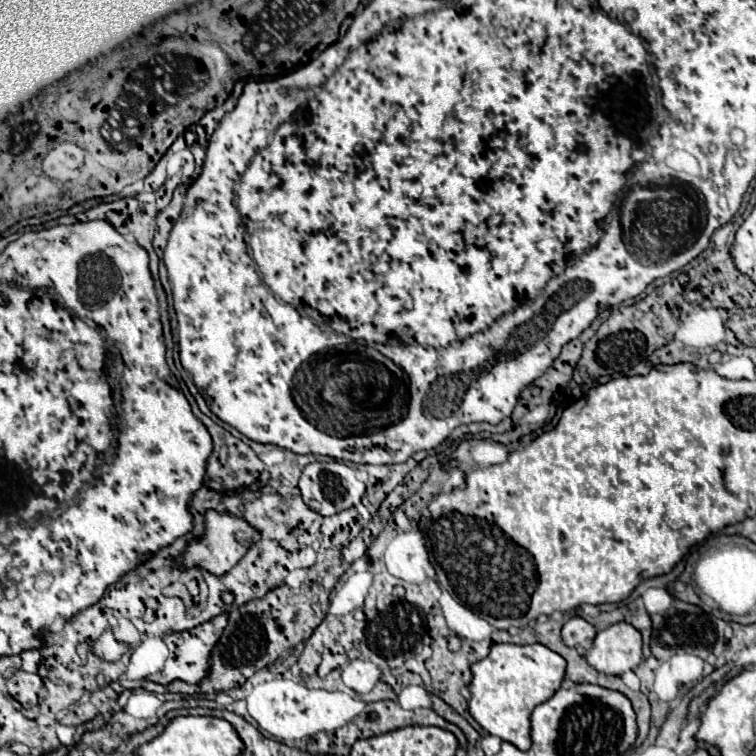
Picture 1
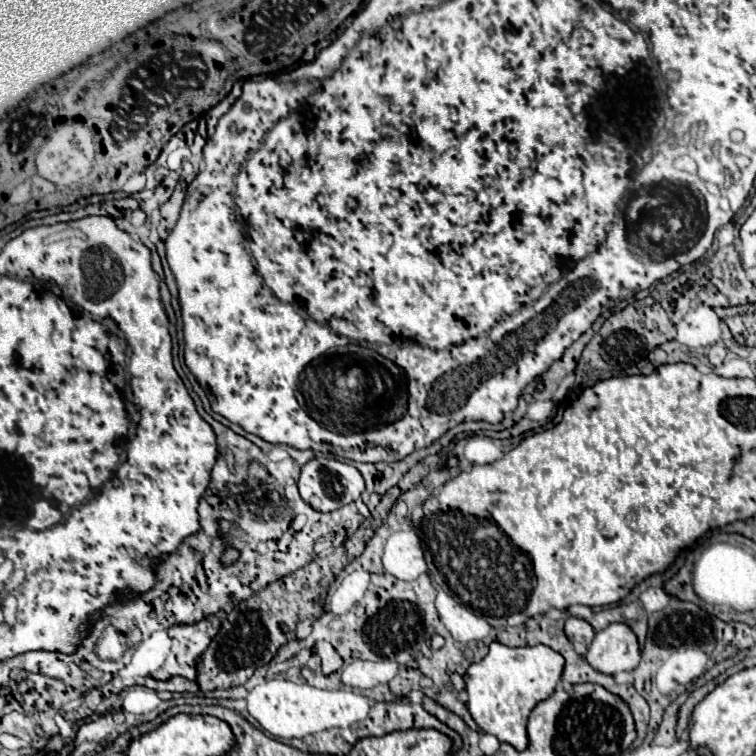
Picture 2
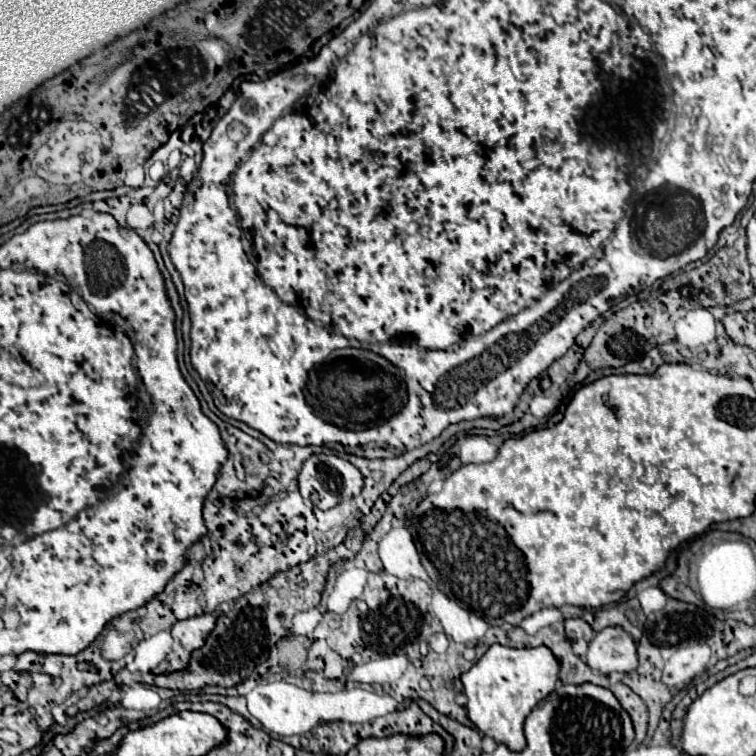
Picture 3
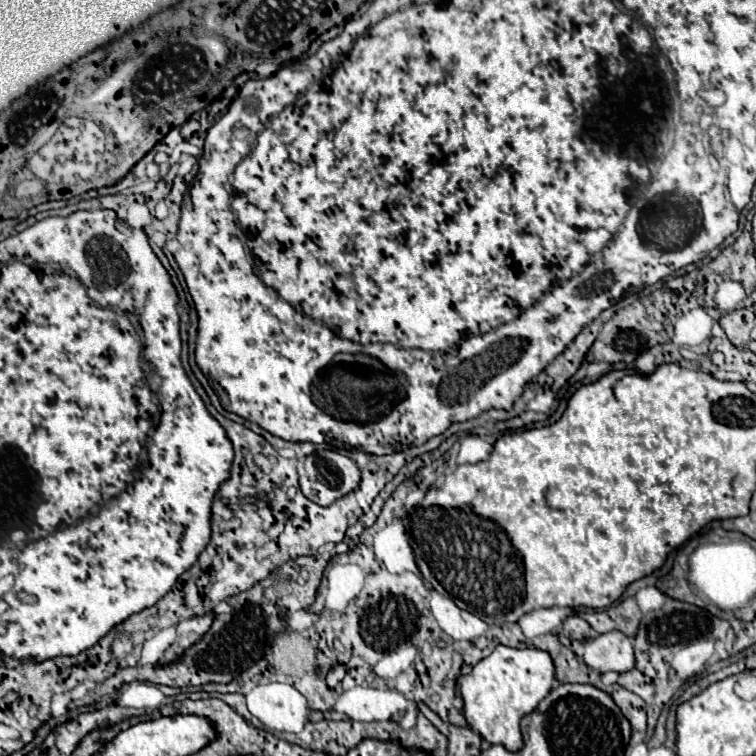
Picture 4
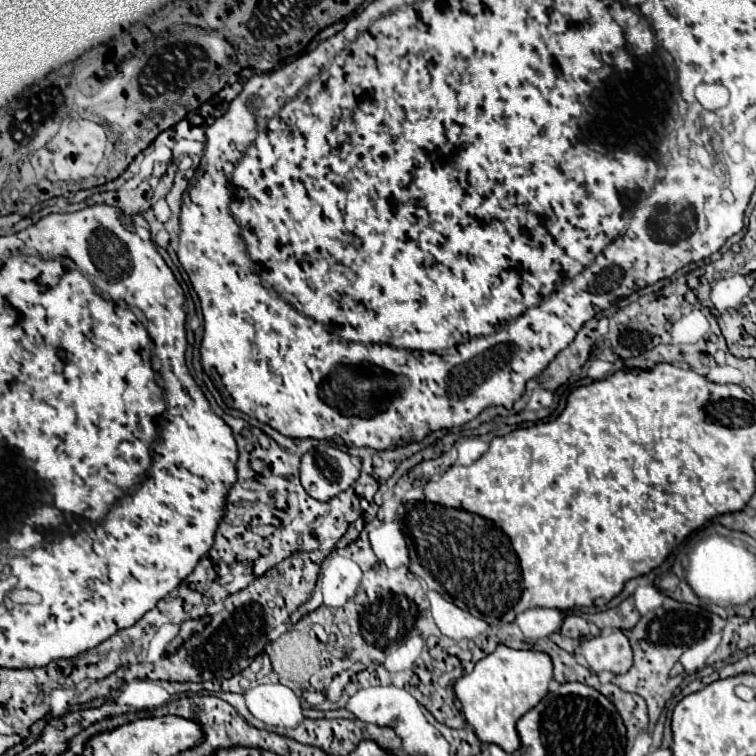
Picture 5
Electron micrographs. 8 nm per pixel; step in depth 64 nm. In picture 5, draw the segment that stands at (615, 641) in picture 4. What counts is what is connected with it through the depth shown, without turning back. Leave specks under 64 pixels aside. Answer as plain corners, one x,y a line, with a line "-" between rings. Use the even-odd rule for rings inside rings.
620,630
582,640
580,654
584,656
588,668
594,672
608,670
612,674
624,674
632,666
632,648

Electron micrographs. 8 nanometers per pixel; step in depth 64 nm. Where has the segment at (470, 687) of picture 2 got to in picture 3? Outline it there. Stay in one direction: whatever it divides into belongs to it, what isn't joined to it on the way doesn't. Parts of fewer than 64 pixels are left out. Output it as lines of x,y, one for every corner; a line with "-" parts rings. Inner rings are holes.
494,644
466,674
462,674
462,684
464,684
464,694
468,696
466,712
468,718
474,722
476,730
484,736
490,736
496,744
506,744
508,750
520,752
526,746
524,738
524,718
532,712
532,708
544,700
556,686
558,680
558,660
548,652
548,648
538,646
538,648
508,648
502,644

